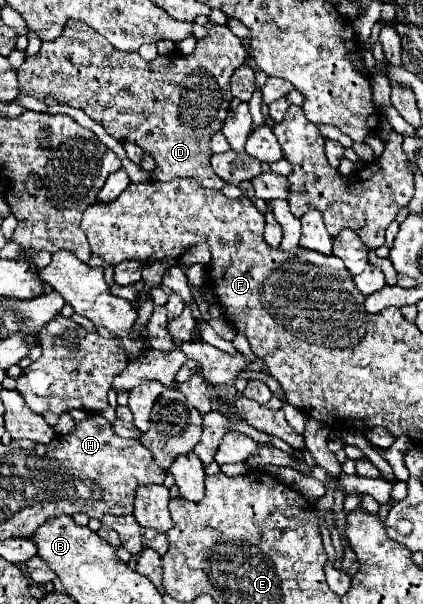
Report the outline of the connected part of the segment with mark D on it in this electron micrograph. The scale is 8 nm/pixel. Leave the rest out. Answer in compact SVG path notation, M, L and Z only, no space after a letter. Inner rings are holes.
M74 19L66 22L63 33L49 43L41 45L41 51L27 57L19 67L19 89L23 95L33 95L47 105L67 103L85 111L93 121L101 123L107 133L117 141L131 141L147 151L155 159L153 177L159 181L171 181L175 177L191 177L203 187L223 189L223 181L211 171L209 159L213 155L209 141L223 127L223 119L231 109L229 79L233 71L245 61L245 47L241 39L235 37L227 27L209 27L207 37L197 41L191 55L171 53L167 57L157 57L145 61L139 53L123 53L111 47L103 35L85 23Z

